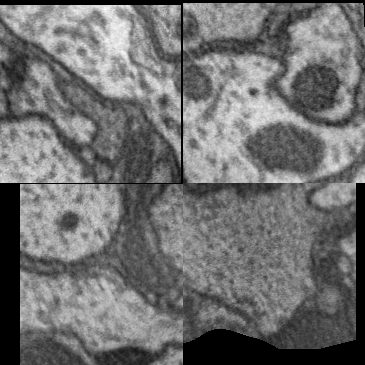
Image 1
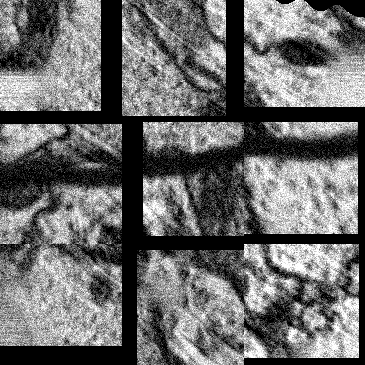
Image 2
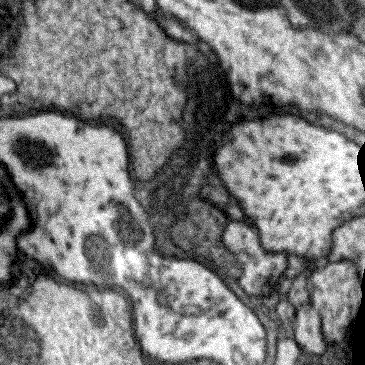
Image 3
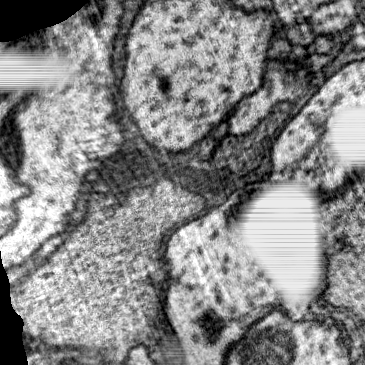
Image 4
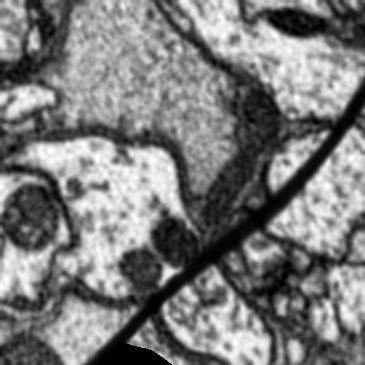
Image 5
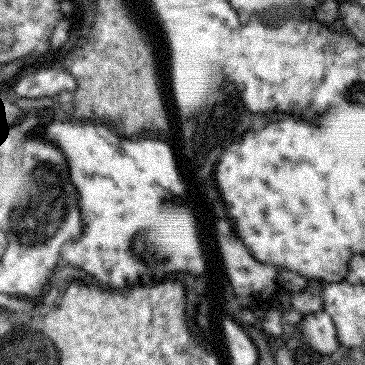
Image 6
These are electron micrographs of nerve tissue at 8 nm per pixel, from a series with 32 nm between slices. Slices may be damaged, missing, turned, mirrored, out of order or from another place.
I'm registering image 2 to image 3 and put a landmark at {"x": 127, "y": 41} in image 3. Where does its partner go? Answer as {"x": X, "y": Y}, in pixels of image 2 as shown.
{"x": 158, "y": 85}

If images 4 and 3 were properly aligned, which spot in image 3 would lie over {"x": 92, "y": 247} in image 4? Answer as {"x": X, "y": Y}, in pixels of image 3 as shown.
{"x": 131, "y": 42}

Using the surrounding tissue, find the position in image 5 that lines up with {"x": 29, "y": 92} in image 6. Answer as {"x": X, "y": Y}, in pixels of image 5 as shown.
{"x": 8, "y": 111}

